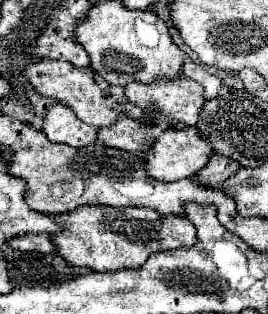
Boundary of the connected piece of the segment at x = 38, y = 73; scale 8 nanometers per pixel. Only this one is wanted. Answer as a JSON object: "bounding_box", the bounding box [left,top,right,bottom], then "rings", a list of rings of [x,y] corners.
{"bounding_box":[23,59,127,129],"rings":[[[43,59],[43,61],[37,61],[37,63],[29,63],[23,69],[23,75],[33,83],[33,87],[39,93],[55,97],[61,103],[69,105],[83,123],[89,123],[89,125],[93,125],[97,129],[101,129],[103,125],[113,125],[113,121],[117,121],[117,117],[121,117],[119,105],[127,103],[123,87],[107,85],[105,79],[97,77],[97,73],[93,73],[91,67],[79,69],[79,67],[69,65],[65,61]]]}

